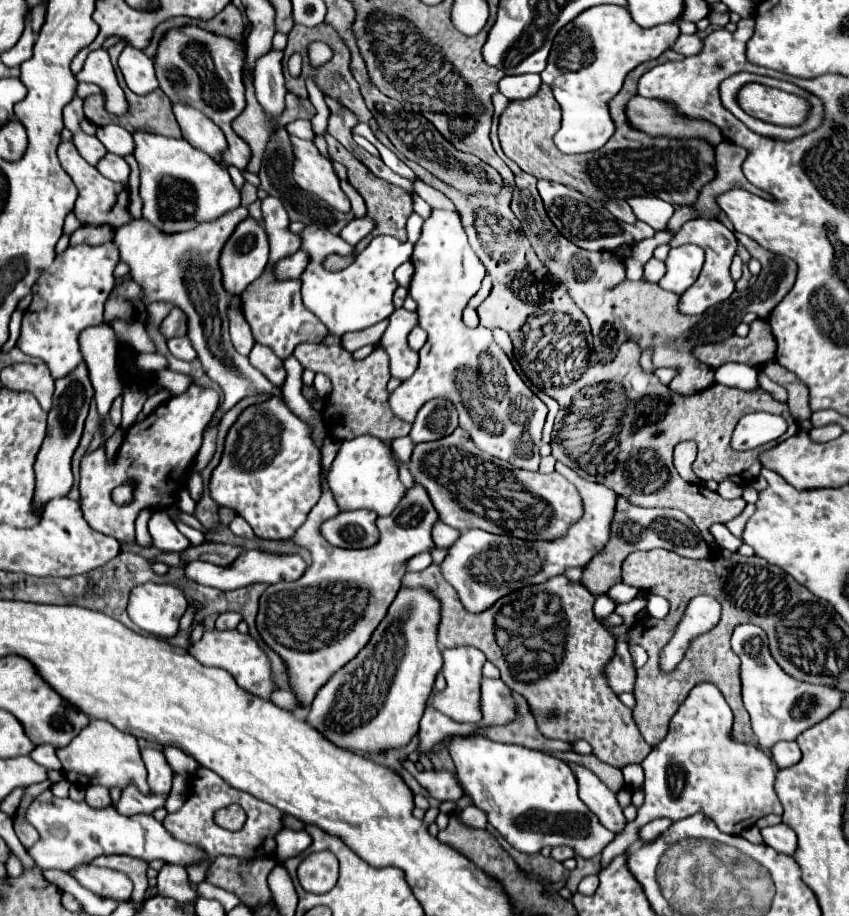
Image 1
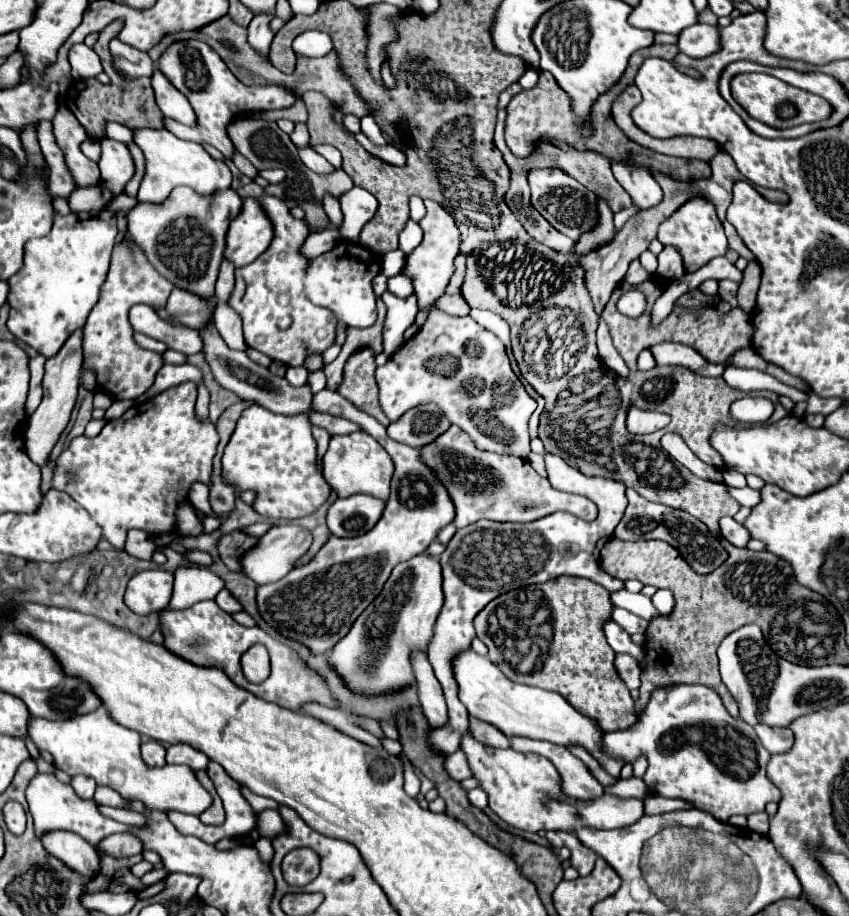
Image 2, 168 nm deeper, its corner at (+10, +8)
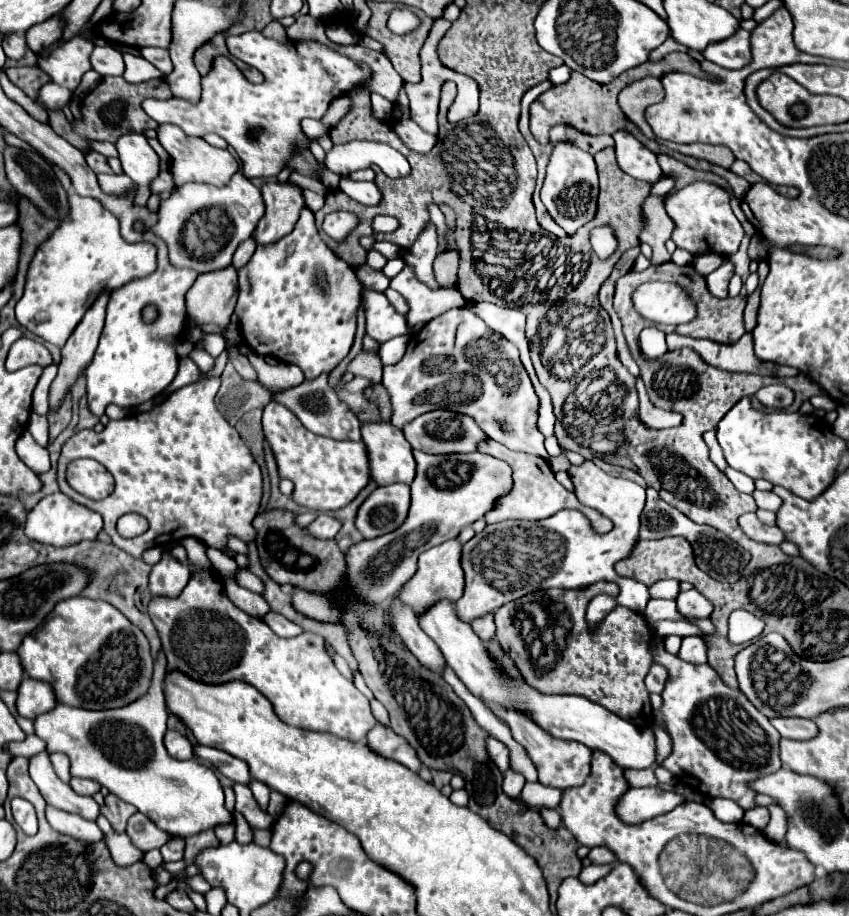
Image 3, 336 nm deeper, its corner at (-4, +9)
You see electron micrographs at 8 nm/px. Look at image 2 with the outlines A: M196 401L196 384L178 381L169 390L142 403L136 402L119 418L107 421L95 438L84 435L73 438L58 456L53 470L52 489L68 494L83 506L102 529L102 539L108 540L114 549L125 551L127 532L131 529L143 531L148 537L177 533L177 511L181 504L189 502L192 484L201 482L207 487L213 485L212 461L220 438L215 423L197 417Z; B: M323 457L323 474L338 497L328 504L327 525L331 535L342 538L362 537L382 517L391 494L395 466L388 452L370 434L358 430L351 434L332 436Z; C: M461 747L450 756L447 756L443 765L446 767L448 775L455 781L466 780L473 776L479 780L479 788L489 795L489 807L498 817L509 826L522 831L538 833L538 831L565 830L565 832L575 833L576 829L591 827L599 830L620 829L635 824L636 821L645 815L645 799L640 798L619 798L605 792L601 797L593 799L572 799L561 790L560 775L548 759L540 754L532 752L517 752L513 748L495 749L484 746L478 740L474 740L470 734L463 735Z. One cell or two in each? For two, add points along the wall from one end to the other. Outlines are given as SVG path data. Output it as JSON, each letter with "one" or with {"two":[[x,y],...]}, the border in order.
{"A":"one","B":{"two":[[339,497],[345,497],[353,493],[370,493],[386,501]]},"C":{"two":[[461,746],[470,772],[473,775]]}}

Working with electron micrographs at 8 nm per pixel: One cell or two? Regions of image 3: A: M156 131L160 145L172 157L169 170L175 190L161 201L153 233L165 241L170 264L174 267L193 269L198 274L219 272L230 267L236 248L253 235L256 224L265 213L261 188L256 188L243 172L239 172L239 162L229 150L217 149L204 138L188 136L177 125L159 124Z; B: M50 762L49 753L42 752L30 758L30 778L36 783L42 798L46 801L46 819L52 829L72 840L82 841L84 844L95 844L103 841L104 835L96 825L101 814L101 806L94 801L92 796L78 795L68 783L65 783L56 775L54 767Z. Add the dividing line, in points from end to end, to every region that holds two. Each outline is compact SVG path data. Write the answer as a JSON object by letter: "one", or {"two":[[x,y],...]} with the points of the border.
{"A":{"two":[[238,172],[222,186],[190,181],[175,189]]},"B":{"two":[[47,805],[49,804],[65,812],[75,813],[94,822]]}}

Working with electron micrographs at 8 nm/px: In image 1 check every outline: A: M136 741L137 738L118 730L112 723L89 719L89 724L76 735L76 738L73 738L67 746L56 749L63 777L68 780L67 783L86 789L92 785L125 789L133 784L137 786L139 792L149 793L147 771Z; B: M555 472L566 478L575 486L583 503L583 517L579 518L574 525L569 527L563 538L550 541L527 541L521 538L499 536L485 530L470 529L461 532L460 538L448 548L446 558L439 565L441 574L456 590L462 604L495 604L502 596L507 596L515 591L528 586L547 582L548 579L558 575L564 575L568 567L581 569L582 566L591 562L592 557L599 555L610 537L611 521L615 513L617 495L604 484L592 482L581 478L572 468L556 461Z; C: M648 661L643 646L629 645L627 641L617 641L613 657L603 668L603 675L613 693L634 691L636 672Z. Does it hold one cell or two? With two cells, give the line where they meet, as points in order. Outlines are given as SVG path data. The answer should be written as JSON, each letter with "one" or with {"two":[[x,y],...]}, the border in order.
{"A":"one","B":"one","C":{"two":[[629,645],[628,651],[632,664],[637,670]]}}

